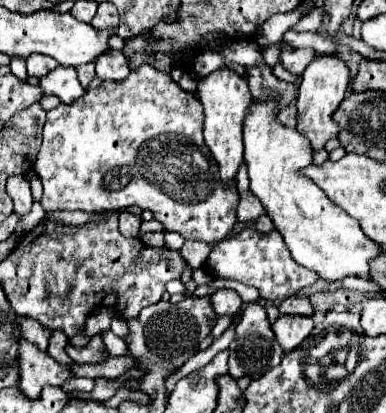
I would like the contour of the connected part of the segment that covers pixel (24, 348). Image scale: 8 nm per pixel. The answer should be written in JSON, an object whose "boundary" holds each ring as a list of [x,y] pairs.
{"boundary":[[[20,339],[18,351],[20,363],[20,385],[26,389],[26,397],[38,397],[44,385],[60,387],[68,377],[68,367],[56,363],[50,355],[42,353],[34,343]]]}

